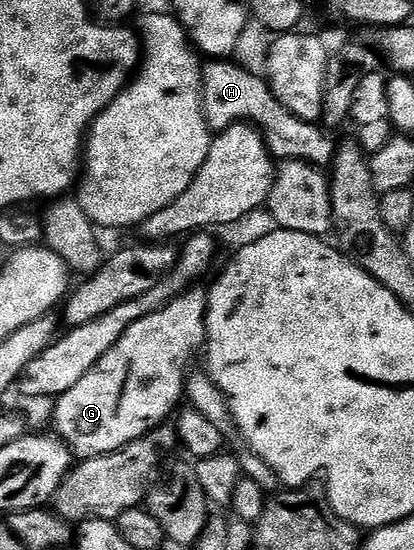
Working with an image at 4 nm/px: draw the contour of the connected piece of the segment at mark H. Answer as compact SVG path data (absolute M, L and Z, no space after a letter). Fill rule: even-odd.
M209 61L201 72L201 90L205 120L209 123L210 132L220 133L237 123L247 123L261 132L274 160L298 159L322 169L332 164L337 154L338 140L333 140L329 136L332 134L317 123L308 123L295 117L295 113L288 111L274 97L273 90L262 76L251 74L235 61Z

